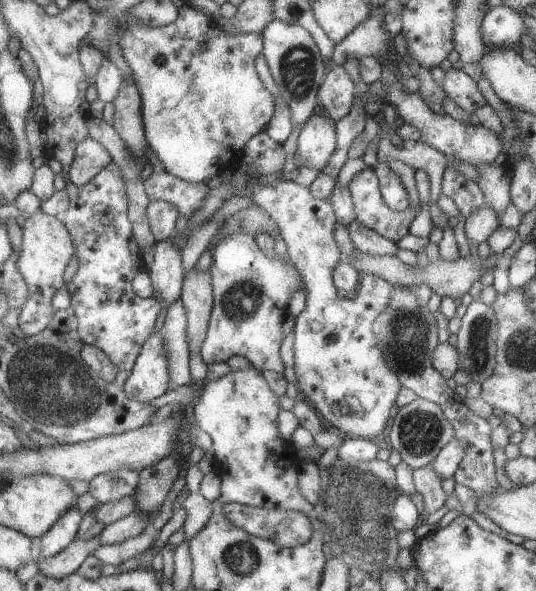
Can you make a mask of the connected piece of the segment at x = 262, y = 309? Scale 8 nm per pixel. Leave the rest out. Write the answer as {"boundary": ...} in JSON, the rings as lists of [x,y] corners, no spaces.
{"boundary":[[[236,233],[219,238],[212,247],[216,309],[211,321],[203,355],[208,365],[226,363],[236,355],[243,355],[260,371],[286,373],[282,357],[284,323],[290,315],[290,301],[296,291],[305,291],[306,281],[291,260],[270,257],[259,244],[257,236]]]}

